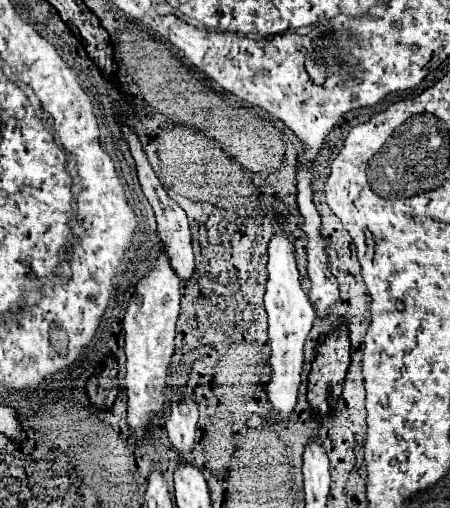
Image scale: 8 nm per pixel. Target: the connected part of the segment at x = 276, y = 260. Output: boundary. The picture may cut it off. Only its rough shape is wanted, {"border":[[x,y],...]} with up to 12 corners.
{"border":[[285,231],[269,243],[269,403],[287,421],[315,309]]}

